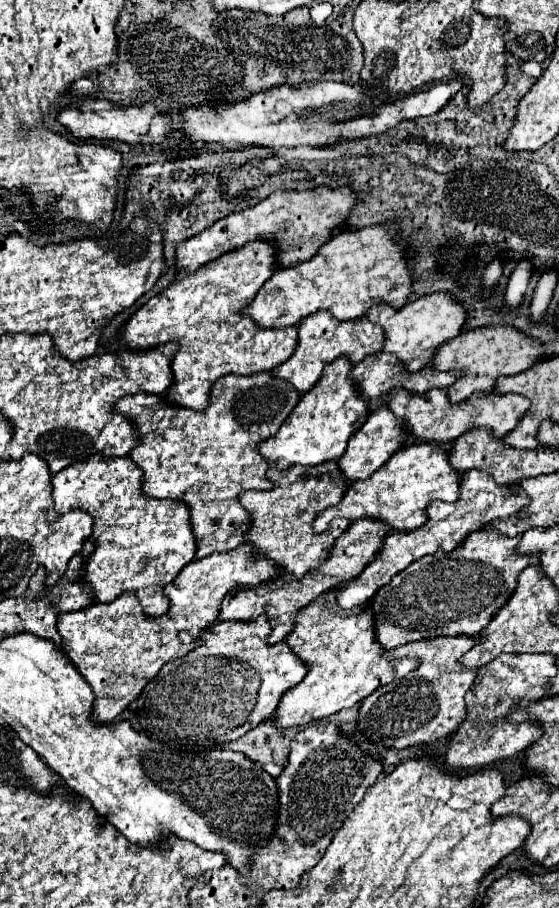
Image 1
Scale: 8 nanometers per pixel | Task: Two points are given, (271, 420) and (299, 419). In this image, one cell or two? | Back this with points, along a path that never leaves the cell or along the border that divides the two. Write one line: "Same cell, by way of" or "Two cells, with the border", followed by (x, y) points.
Two cells, with the border (269, 468), (266, 459), (257, 451), (257, 445), (277, 433), (283, 421), (297, 406), (300, 394)

